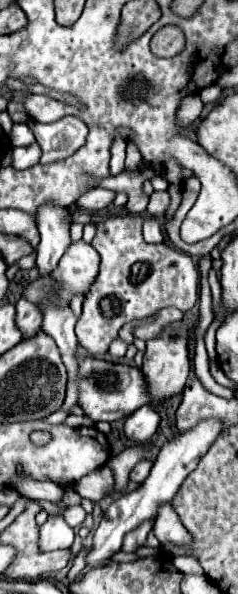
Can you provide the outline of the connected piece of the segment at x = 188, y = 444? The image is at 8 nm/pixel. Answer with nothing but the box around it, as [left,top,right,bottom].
[86,422,222,568]

